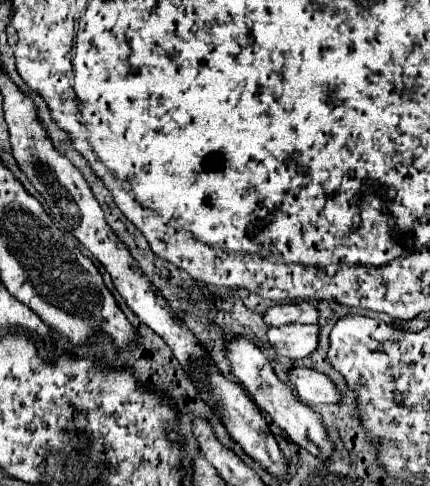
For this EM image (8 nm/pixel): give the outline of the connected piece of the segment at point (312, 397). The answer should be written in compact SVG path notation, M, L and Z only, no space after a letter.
M297 366L291 368L287 372L289 382L293 384L297 396L301 398L301 402L315 406L315 404L333 404L333 402L341 402L343 394L337 390L335 382L327 376L317 372L315 368L305 368L305 366Z

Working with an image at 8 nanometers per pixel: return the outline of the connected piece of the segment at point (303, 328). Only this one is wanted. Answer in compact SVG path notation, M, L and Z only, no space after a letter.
M285 324L269 328L269 342L277 354L291 360L309 356L319 344L319 324Z

